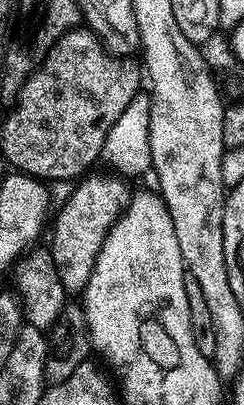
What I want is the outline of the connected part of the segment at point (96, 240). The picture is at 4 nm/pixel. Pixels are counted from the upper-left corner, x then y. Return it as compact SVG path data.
M92 175L77 182L73 186L77 187L56 215L50 250L54 257L54 265L58 269L58 281L62 281L64 286L65 296L83 296L90 281L90 273L98 261L98 253L110 233L112 224L119 221L120 215L128 207L130 190L128 191L127 185L124 184L127 182L123 178L108 175Z

